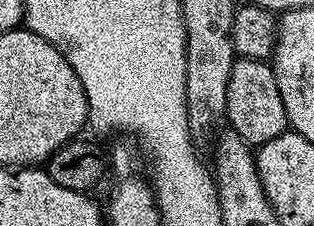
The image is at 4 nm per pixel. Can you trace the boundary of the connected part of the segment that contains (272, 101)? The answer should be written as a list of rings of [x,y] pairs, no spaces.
[[[237,58],[233,70],[229,70],[227,91],[227,114],[225,117],[230,131],[236,132],[246,144],[258,146],[277,138],[288,131],[285,102],[281,102],[281,90],[277,90],[275,69],[267,60],[244,60]]]

